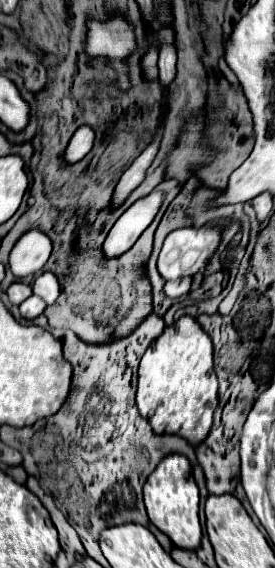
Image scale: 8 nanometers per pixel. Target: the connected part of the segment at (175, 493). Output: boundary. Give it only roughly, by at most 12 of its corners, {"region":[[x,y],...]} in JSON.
{"region":[[185,455],[149,475],[151,523],[181,549],[201,545],[199,487]]}

